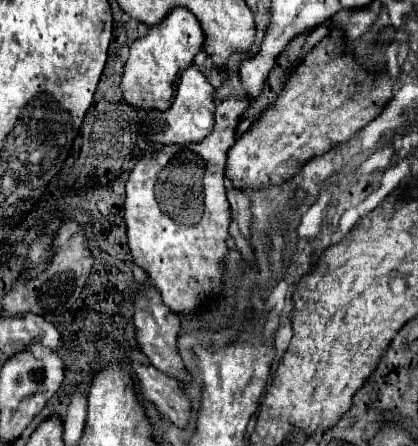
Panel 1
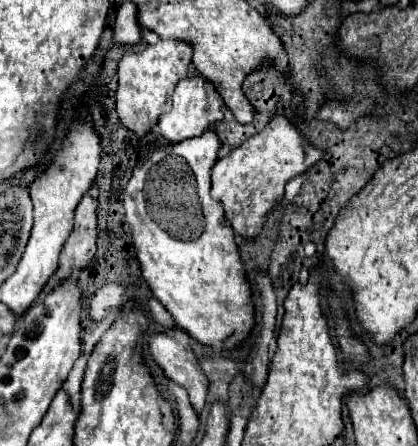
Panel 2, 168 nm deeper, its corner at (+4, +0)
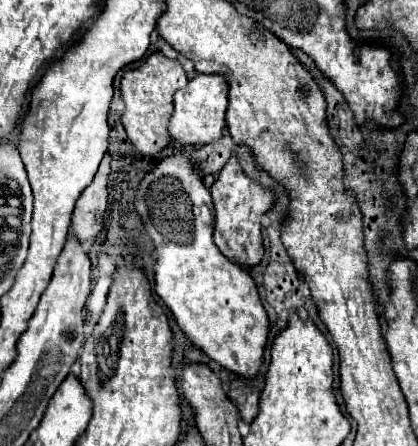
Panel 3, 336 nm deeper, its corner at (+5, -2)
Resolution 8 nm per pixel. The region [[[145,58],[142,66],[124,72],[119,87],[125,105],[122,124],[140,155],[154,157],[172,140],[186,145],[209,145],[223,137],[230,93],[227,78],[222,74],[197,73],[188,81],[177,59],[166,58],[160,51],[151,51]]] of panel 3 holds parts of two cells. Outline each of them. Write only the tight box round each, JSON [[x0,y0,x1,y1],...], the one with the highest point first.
[[119,51,188,157],[168,73,229,145]]

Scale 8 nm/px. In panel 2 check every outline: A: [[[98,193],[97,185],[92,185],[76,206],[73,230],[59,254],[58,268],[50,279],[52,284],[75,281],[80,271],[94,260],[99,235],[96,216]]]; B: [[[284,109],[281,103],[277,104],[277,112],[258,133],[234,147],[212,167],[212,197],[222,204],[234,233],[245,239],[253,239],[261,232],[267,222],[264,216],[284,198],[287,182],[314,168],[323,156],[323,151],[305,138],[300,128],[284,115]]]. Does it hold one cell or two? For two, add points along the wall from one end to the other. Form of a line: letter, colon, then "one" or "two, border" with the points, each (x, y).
A: one
B: one

